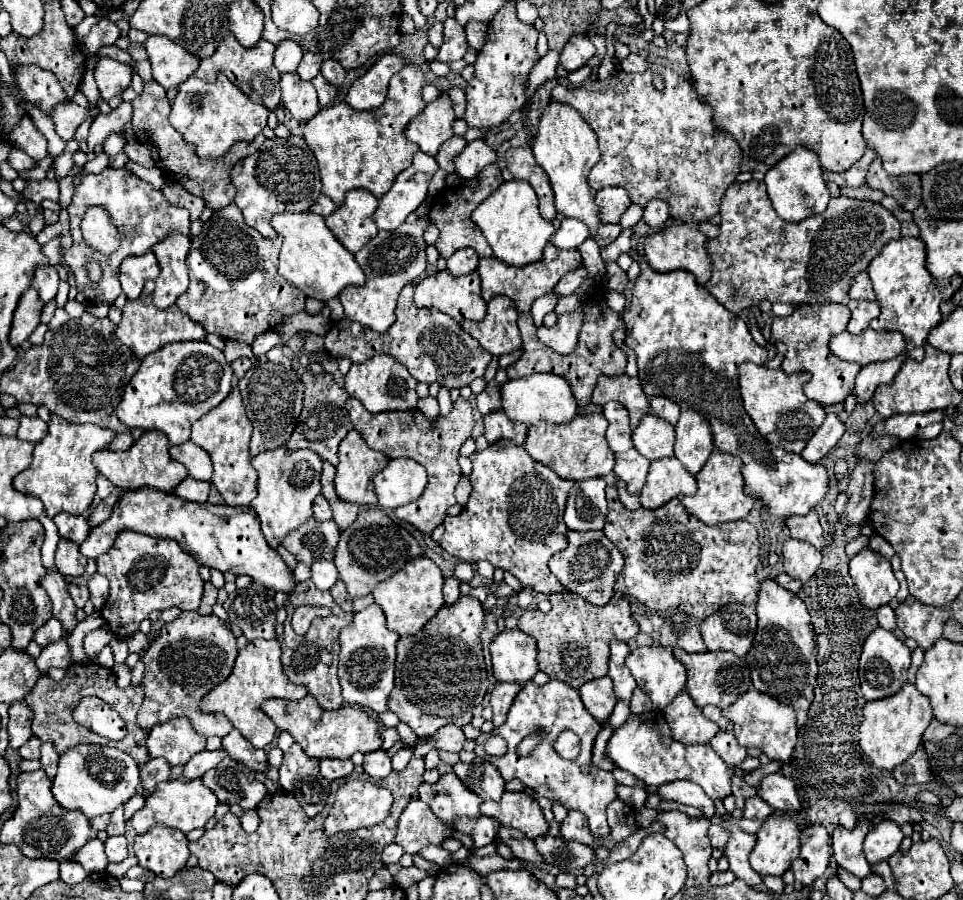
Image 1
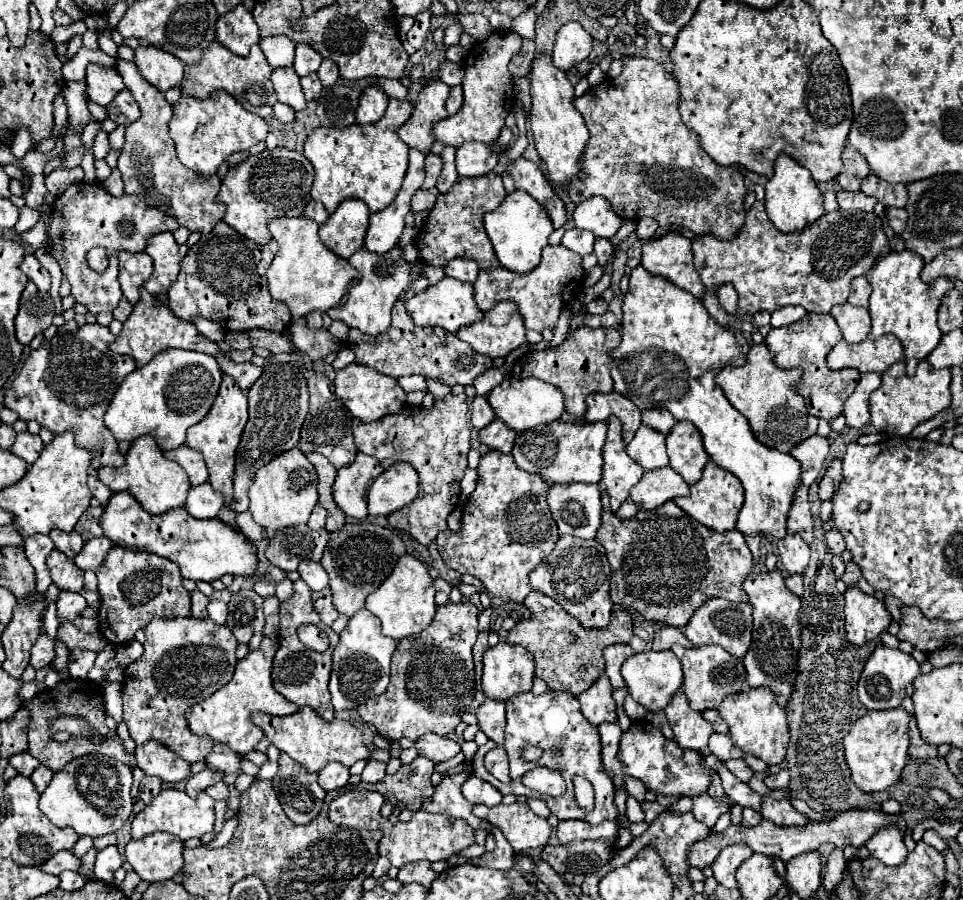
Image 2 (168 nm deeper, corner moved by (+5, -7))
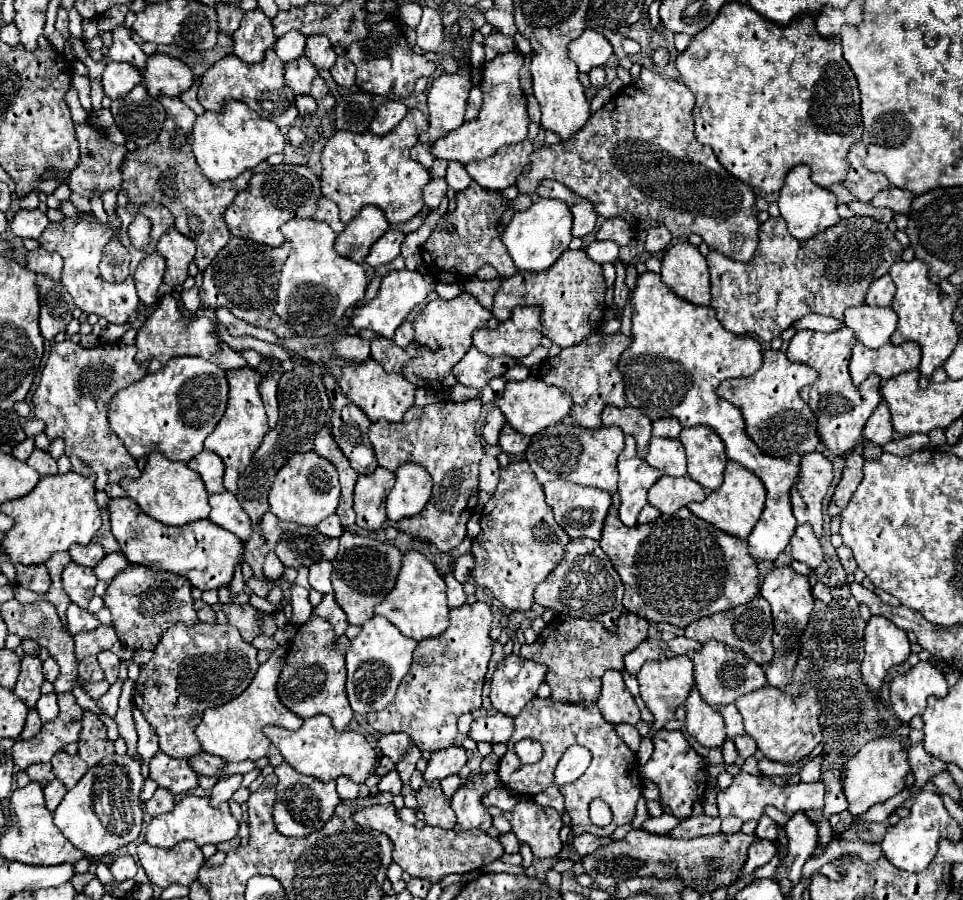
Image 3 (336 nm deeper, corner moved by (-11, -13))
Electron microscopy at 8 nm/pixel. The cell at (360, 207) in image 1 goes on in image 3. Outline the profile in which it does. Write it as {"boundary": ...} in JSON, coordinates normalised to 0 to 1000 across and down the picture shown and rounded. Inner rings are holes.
{"boundary":[[[378,230],[349,263],[349,279],[368,292],[378,292],[384,274],[403,257],[403,246],[393,230]]]}

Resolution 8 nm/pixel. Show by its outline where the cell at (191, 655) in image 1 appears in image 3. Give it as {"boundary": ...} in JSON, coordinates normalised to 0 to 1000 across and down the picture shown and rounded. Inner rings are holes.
{"boundary":[[[183,692],[170,701],[158,732],[147,739],[145,754],[137,768],[137,781],[147,790],[156,808],[160,808],[166,834],[195,846],[210,834],[201,817],[210,792],[247,774],[262,759],[266,743],[266,721],[249,708],[245,697],[228,692],[193,697],[191,692]]]}

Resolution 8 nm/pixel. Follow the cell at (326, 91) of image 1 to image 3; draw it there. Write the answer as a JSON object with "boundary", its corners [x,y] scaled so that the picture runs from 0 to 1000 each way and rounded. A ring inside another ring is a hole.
{"boundary":[[[328,86],[326,92],[324,92],[324,103],[322,103],[322,106],[324,106],[328,112],[332,112],[332,110],[336,110],[336,108],[341,106],[341,101],[343,101],[343,99],[341,99],[341,92],[339,92],[334,86]]]}

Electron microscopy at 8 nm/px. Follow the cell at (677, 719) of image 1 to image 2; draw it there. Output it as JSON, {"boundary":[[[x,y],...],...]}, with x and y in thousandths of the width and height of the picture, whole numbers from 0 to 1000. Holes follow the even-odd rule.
{"boundary":[[[704,768],[694,786],[690,788],[694,803],[700,812],[702,826],[710,832],[731,834],[735,828],[737,817],[741,814],[737,801],[733,801],[725,790],[721,790],[714,783],[714,777],[710,774],[710,768]]]}

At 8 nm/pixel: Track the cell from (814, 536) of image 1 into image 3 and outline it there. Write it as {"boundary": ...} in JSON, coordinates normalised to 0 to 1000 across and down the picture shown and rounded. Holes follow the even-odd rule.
{"boundary":[[[854,503],[833,506],[831,530],[822,541],[822,566],[827,579],[841,581],[847,597],[854,594],[854,554],[866,532],[866,517]]]}

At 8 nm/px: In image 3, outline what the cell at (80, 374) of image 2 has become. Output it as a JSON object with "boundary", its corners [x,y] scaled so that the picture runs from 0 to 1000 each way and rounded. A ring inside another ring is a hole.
{"boundary":[[[73,377],[58,381],[52,390],[50,403],[44,412],[39,434],[35,434],[35,463],[48,470],[50,488],[64,486],[69,490],[66,503],[75,512],[75,523],[83,528],[100,528],[100,543],[108,543],[112,537],[123,537],[127,530],[143,530],[145,521],[123,483],[114,477],[112,452],[116,441],[133,430],[137,423],[152,419],[150,403],[139,401],[141,386],[127,379],[102,381],[89,388]]]}

